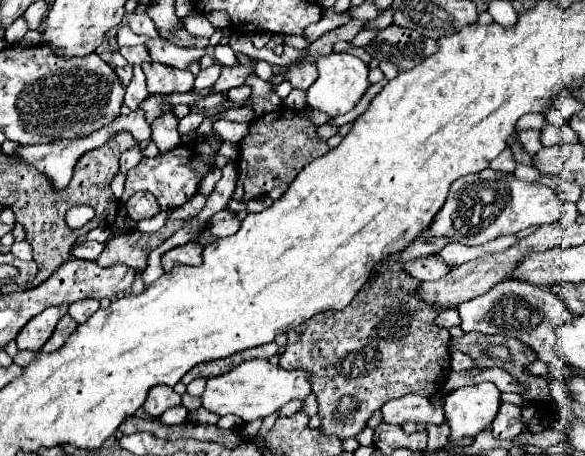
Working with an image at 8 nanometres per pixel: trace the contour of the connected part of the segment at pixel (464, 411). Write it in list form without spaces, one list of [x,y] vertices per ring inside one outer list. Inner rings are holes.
[[[491,382],[463,386],[445,394],[443,412],[445,424],[451,428],[451,438],[463,440],[485,430],[499,410],[499,396],[497,386]]]

